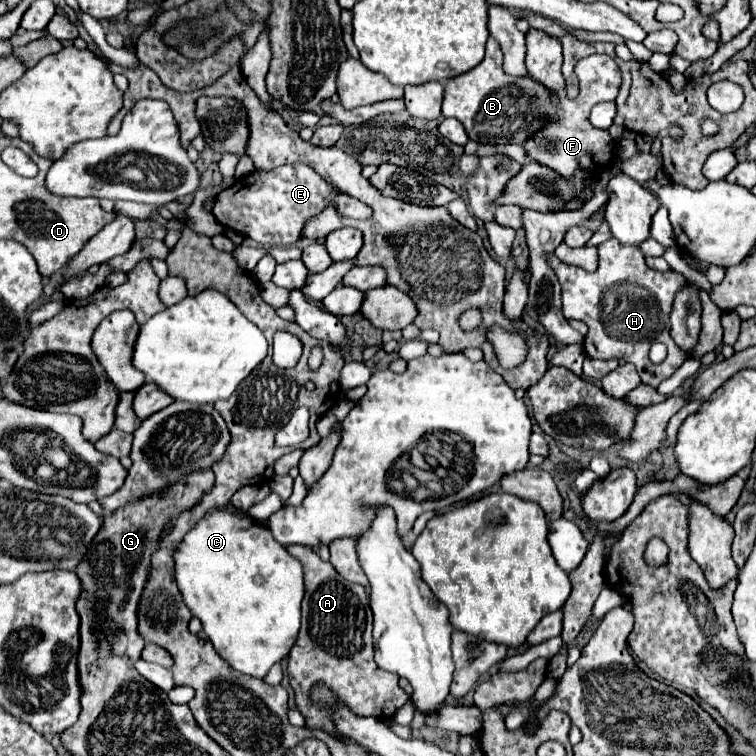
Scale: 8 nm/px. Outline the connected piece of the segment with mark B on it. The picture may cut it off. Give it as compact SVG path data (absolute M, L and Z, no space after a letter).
M490 36L486 42L486 58L466 74L450 78L444 90L442 114L462 122L470 140L480 144L524 144L538 130L546 128L546 120L554 120L558 96L532 76L514 80L502 68L500 44Z

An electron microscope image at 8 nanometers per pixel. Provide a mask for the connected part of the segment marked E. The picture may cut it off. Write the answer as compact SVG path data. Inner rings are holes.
M286 164L270 172L254 170L252 174L238 178L230 188L218 194L212 214L222 226L232 228L242 236L256 240L258 244L290 246L300 240L300 230L306 220L326 210L328 206L336 206L336 212L344 218L370 218L370 206L352 196L346 196L344 192L338 192L332 188L332 184L326 184L326 180L322 180L322 176L318 176L318 172L314 172L310 166Z

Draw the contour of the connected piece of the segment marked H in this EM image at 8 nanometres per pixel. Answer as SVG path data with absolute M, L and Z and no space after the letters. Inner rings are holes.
M614 238L608 240L608 244L602 244L600 248L596 272L586 272L580 266L566 264L556 254L550 256L550 266L554 268L554 272L558 272L558 280L562 286L564 316L582 320L588 326L588 334L584 340L586 354L590 358L618 358L636 364L642 382L650 384L652 388L658 388L662 380L670 378L682 366L684 360L702 358L706 352L718 348L722 342L722 310L718 310L718 306L710 300L710 294L706 290L700 290L704 320L698 344L690 352L684 352L674 344L670 336L670 308L676 292L680 292L688 284L688 280L674 270L658 272L648 268L644 256L636 246L622 246ZM654 342L662 342L668 348L666 360L662 364L654 364L648 356L650 346Z

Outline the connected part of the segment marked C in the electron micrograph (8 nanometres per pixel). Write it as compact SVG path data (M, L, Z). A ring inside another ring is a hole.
M216 510L202 518L180 542L176 554L176 582L184 596L184 604L202 622L208 640L216 652L238 672L264 678L268 670L288 656L300 630L300 602L304 596L302 564L278 544L272 532L258 520Z

